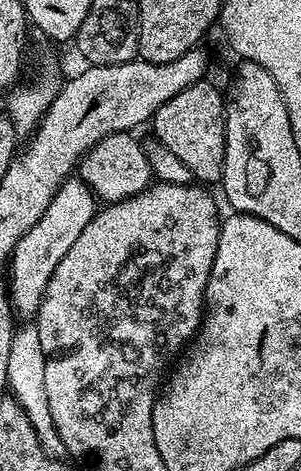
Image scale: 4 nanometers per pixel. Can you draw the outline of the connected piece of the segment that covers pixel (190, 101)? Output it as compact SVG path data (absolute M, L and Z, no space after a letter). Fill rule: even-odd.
M209 81L188 85L188 89L184 89L184 93L176 93L176 97L172 97L172 101L164 101L164 105L160 105L160 109L152 120L153 127L153 138L168 145L168 149L172 149L172 153L176 153L176 157L180 157L180 161L184 161L184 165L188 165L191 176L199 184L221 184L224 173L224 153L226 152L226 105L221 90L217 91Z

